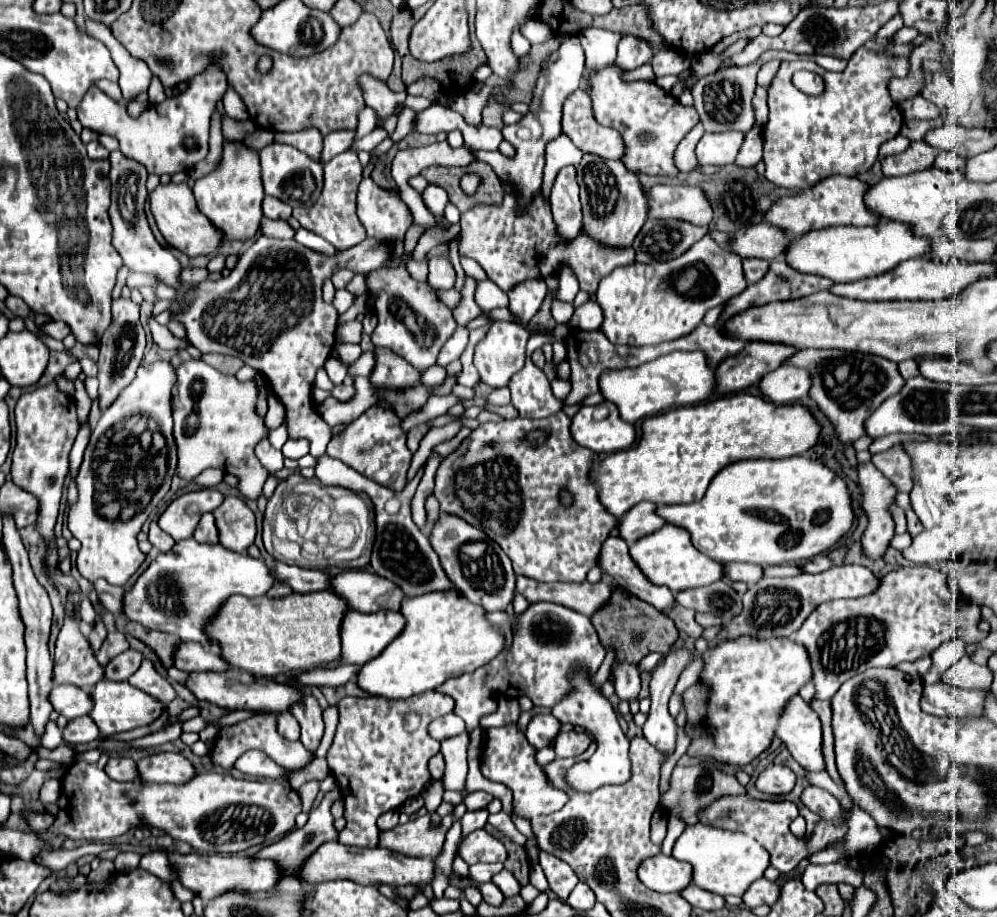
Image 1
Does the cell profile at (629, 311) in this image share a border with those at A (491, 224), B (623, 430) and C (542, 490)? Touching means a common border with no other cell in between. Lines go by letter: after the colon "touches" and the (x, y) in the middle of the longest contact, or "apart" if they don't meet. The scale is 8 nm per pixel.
A: touches (609, 273)
B: apart
C: apart

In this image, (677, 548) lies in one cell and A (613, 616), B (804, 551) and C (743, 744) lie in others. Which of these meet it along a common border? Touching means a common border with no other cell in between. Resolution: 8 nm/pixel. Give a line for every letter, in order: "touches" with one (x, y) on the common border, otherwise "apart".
A: apart
B: touches (693, 543)
C: apart

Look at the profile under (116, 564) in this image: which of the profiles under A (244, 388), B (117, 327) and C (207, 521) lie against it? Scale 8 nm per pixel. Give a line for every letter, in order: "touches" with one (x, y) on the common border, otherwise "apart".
A: touches (173, 420)
B: touches (124, 388)
C: apart

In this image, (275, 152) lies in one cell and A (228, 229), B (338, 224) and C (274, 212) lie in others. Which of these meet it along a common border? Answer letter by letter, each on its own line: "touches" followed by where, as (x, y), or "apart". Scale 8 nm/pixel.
A: touches (261, 173)
B: touches (311, 205)
C: touches (279, 199)

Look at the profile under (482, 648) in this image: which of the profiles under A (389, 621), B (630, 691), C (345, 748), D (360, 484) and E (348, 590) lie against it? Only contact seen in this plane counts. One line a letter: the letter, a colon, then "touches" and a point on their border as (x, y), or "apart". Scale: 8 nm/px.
A: touches (390, 642)
B: apart
C: touches (401, 699)
D: touches (430, 591)
E: touches (401, 603)

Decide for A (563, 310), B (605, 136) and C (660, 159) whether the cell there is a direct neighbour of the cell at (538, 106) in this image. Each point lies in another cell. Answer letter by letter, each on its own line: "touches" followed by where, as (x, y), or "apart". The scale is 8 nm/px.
A: apart
B: touches (561, 109)
C: touches (580, 81)

